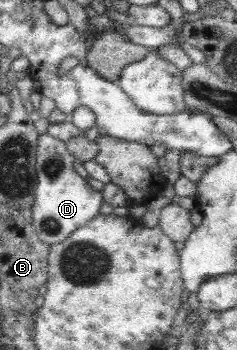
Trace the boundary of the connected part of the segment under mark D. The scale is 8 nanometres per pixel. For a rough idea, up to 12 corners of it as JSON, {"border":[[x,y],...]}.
{"border":[[39,135],[34,228],[53,246],[103,206],[66,141]]}

